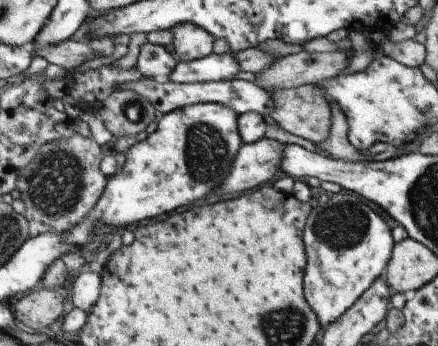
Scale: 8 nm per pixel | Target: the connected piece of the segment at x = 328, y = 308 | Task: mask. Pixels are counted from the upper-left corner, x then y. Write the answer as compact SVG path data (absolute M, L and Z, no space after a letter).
M342 189L337 194L330 195L327 203L317 203L307 223L305 241L308 265L304 284L305 293L311 307L319 315L319 321L324 329L331 326L331 323L338 322L374 286L375 281L385 273L385 269L387 270L397 245L391 225L381 215L373 213L371 207L363 203L363 199L353 191Z

